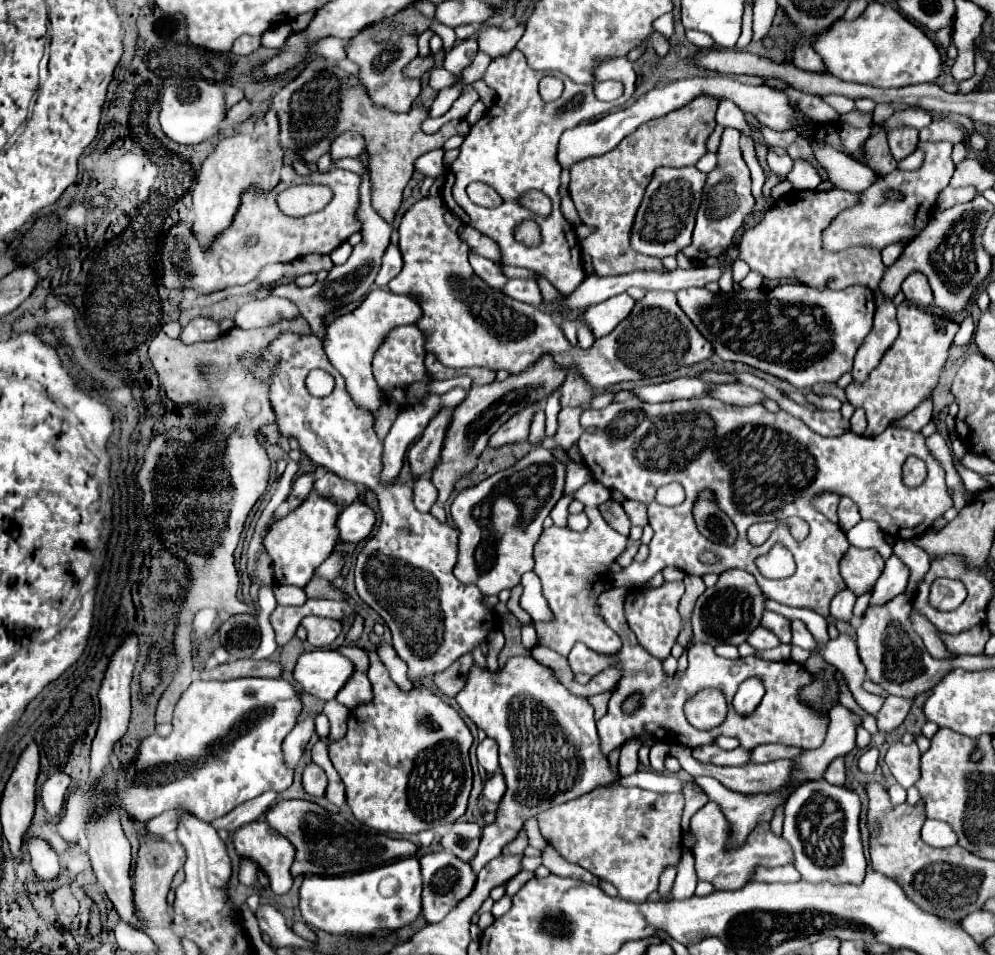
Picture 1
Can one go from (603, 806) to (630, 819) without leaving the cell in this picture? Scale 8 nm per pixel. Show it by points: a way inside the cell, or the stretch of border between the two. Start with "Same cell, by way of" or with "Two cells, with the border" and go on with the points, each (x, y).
Same cell, by way of (617, 809)

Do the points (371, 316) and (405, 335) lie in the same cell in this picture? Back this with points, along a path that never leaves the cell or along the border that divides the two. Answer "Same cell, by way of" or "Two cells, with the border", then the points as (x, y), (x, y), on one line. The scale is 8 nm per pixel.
Two cells, with the border (377, 382), (371, 367), (375, 351), (383, 345), (384, 338), (387, 338), (387, 335), (393, 329), (401, 325), (416, 325)

